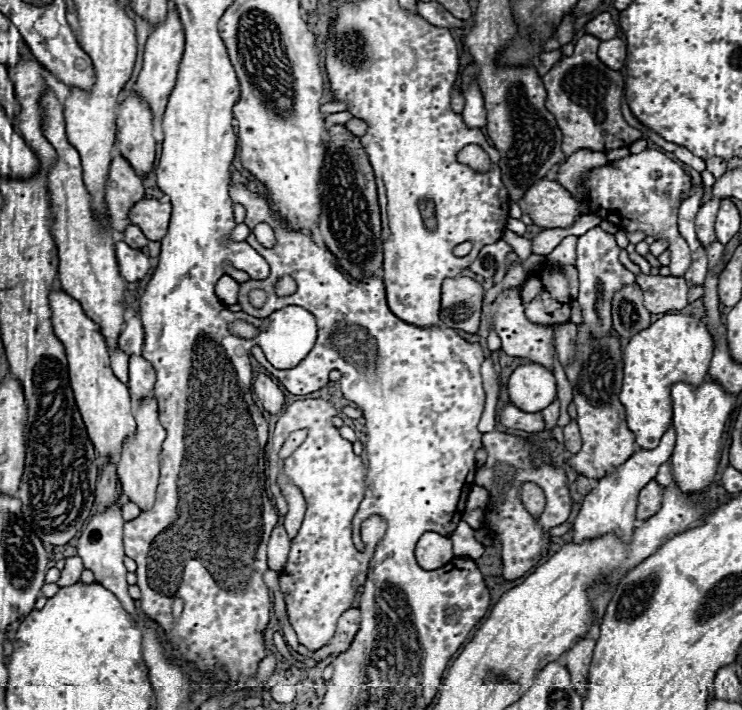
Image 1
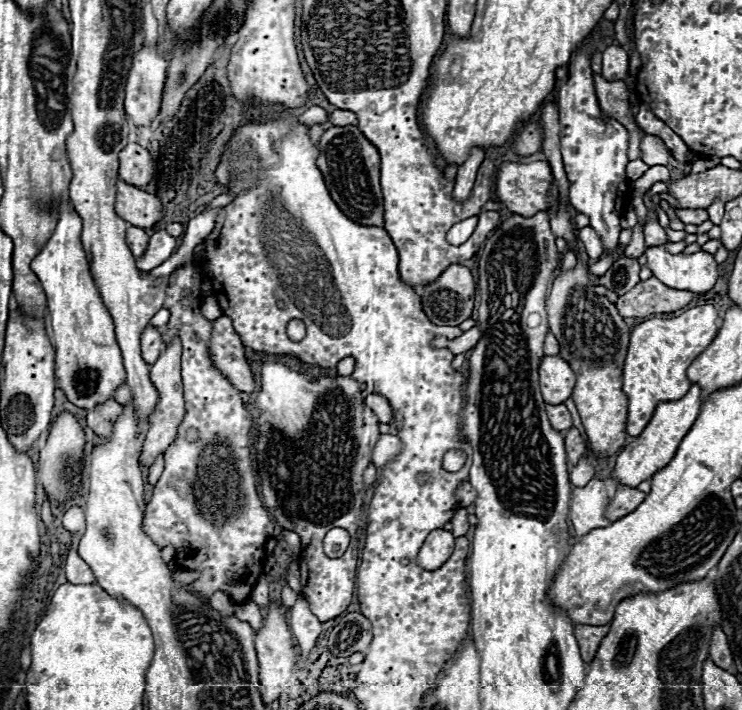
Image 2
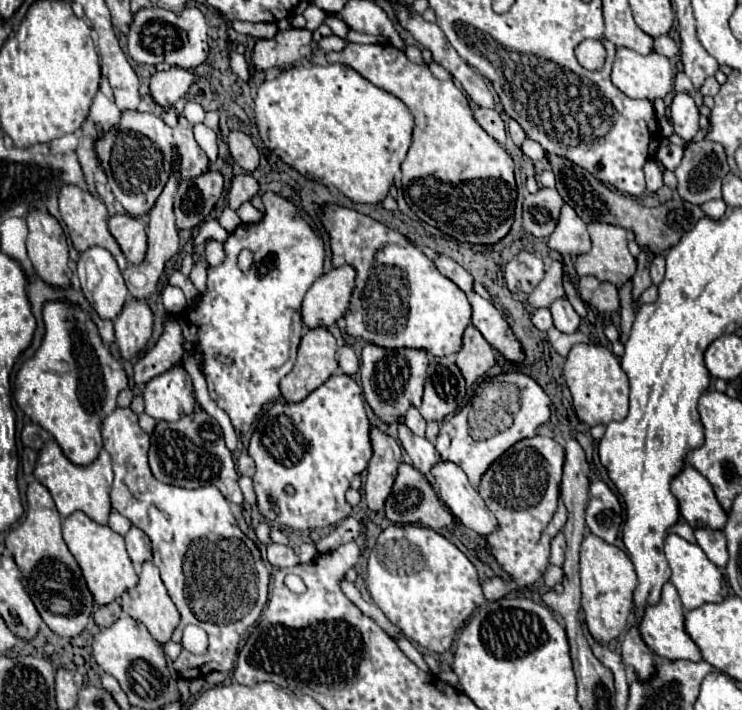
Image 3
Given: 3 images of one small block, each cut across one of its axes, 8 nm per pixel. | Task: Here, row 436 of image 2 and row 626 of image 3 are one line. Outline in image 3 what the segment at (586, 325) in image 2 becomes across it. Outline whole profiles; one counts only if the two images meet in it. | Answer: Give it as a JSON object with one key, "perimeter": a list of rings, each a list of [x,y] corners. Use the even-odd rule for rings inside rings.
{"perimeter":[[[588,534],[580,546],[580,580],[586,626],[598,642],[608,644],[610,640],[618,638],[628,624],[628,616],[634,604],[632,592],[638,584],[634,564],[618,546],[612,546],[608,542],[602,542],[602,538]]]}

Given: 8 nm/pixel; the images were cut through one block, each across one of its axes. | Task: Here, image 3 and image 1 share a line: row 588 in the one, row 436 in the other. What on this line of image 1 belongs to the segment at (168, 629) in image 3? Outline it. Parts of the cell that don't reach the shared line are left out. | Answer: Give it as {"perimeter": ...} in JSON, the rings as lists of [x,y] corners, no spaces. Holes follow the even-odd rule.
{"perimeter":[[[154,396],[142,398],[140,402],[134,404],[134,418],[138,422],[138,428],[136,428],[136,434],[130,436],[122,446],[122,456],[118,462],[118,478],[122,484],[124,496],[136,502],[142,510],[148,510],[156,498],[156,486],[158,486],[158,476],[160,476],[158,454],[162,450],[160,446],[166,438],[166,430],[162,430],[162,424],[158,420],[158,402]],[[156,434],[158,434],[158,440],[156,440]]]}

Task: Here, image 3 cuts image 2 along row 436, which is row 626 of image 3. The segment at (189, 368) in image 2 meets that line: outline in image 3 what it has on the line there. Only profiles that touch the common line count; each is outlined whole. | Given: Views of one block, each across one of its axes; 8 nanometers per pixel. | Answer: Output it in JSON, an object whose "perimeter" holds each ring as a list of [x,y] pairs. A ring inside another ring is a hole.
{"perimeter":[[[116,408],[102,420],[100,432],[114,468],[112,508],[152,540],[152,562],[158,566],[168,596],[182,616],[172,640],[180,642],[186,624],[200,626],[210,638],[208,654],[194,656],[182,650],[172,662],[174,670],[184,680],[202,678],[214,670],[230,672],[238,656],[240,638],[258,620],[266,604],[270,572],[260,560],[260,550],[238,528],[228,500],[216,486],[186,490],[162,484],[152,476],[146,456],[150,436],[138,426],[138,416],[132,410]]]}

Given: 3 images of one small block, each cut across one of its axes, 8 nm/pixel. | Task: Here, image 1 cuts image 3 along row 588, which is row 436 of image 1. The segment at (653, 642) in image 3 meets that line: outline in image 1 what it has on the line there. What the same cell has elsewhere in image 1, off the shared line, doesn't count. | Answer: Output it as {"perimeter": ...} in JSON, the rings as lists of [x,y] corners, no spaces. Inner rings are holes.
{"perimeter":[[[670,426],[666,430],[666,434],[662,436],[658,448],[640,448],[636,450],[624,464],[620,464],[614,472],[606,474],[604,478],[598,480],[598,484],[592,488],[590,494],[584,496],[582,508],[576,516],[574,522],[574,542],[580,540],[588,540],[588,538],[596,538],[608,532],[618,534],[618,538],[622,540],[630,540],[630,534],[634,532],[634,522],[636,522],[636,500],[638,500],[638,492],[642,490],[642,486],[646,486],[650,480],[654,480],[658,468],[670,460],[670,454],[674,450],[674,442],[676,442],[676,432],[674,426]]]}

